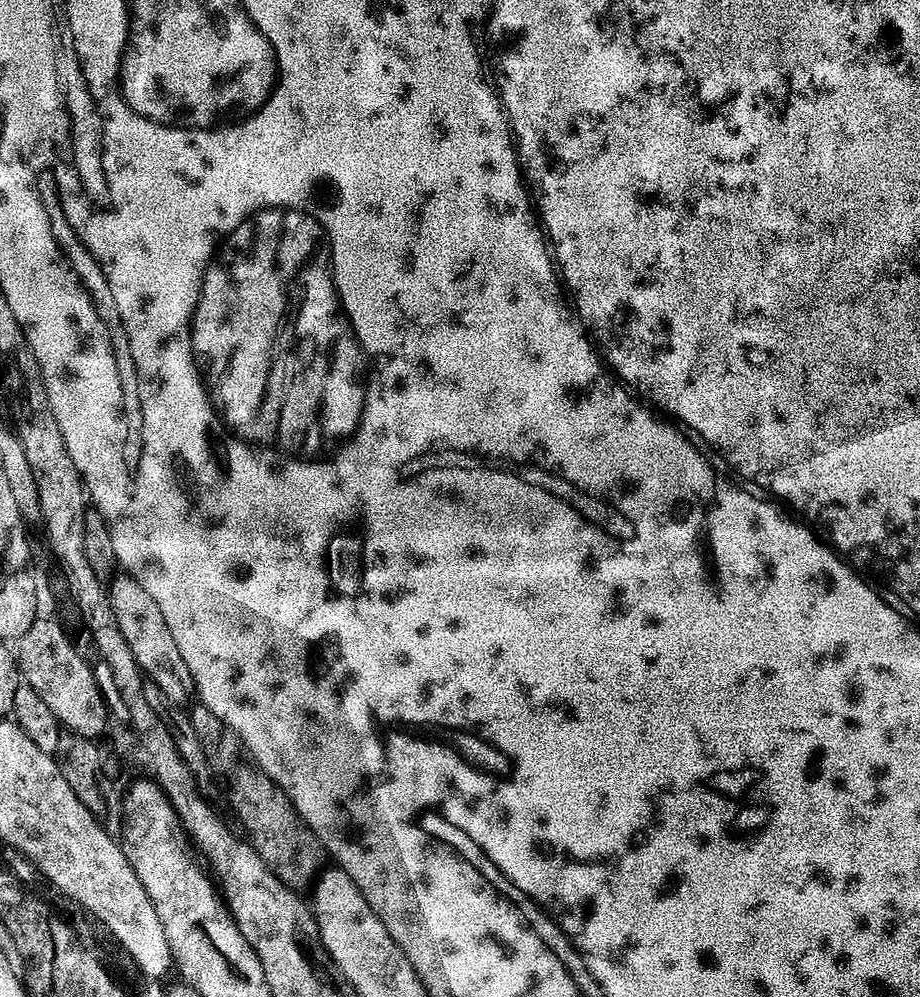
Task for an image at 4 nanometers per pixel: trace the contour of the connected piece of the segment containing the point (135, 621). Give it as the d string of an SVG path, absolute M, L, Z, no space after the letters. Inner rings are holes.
M129 574L113 575L106 587L110 606L114 608L114 618L118 621L118 630L122 630L134 659L147 679L158 684L159 689L167 697L179 702L186 701L194 692L192 675L186 670L186 662L182 662L182 653L174 642L174 634L170 634L170 626L166 626L166 618L162 618L162 610L158 610L158 602L146 594L143 586Z

